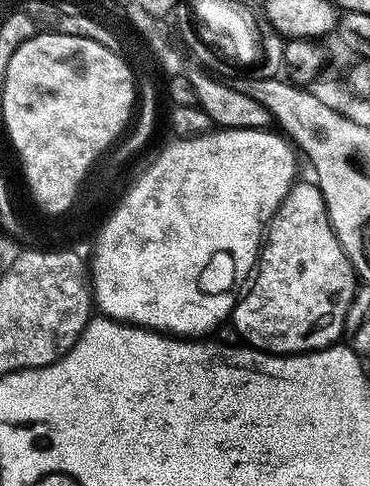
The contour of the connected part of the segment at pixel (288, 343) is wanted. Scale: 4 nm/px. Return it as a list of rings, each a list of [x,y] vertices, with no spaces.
[[[296,181],[291,185],[290,192],[282,198],[278,211],[266,229],[252,282],[234,306],[232,326],[239,336],[249,346],[269,351],[271,355],[300,355],[304,351],[321,351],[323,347],[337,344],[346,329],[348,309],[354,304],[354,266],[332,229],[317,182],[309,182]]]

